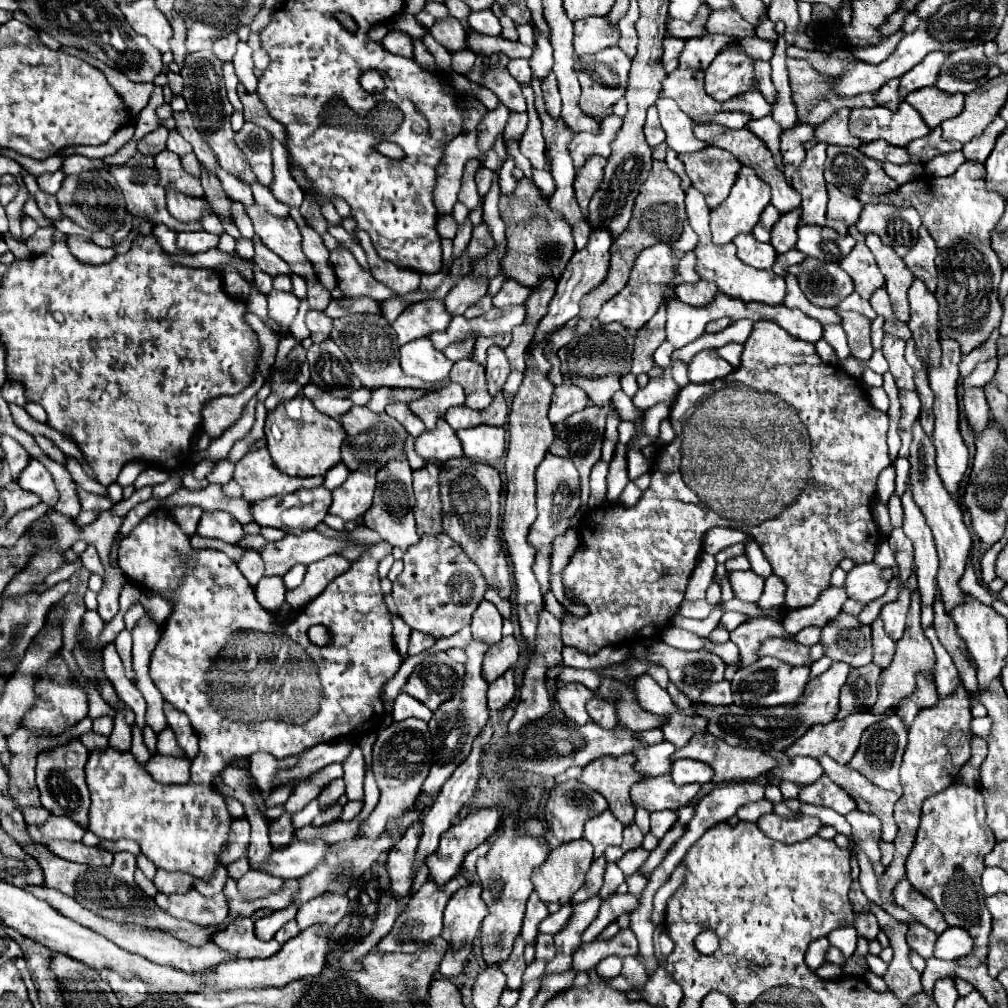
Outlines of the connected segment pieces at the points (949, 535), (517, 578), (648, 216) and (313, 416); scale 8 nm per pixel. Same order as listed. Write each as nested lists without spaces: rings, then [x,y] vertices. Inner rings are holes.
[[[916,420],[916,424],[912,426],[912,450],[910,450],[910,462],[912,462],[912,494],[914,494],[914,502],[918,504],[918,508],[922,510],[928,526],[932,528],[932,536],[934,536],[934,542],[936,542],[936,550],[938,550],[938,556],[940,556],[940,568],[938,568],[938,588],[940,588],[940,596],[942,596],[942,602],[946,606],[946,612],[950,612],[952,608],[964,604],[964,598],[966,594],[962,592],[962,588],[958,586],[962,574],[964,574],[964,568],[966,568],[966,562],[968,562],[968,554],[970,554],[970,548],[972,548],[972,538],[970,538],[970,532],[962,520],[962,508],[956,500],[952,500],[952,496],[948,494],[948,490],[944,488],[938,472],[936,472],[936,464],[934,464],[934,444],[932,440],[924,434],[924,430],[920,428],[920,422]],[[920,444],[924,444],[924,458],[926,458],[926,478],[920,480],[918,474],[916,474],[916,448],[920,448]]]
[[[538,344],[528,356],[526,356],[526,376],[520,384],[518,394],[512,400],[510,408],[510,438],[508,438],[508,450],[506,450],[506,506],[502,516],[502,538],[506,542],[508,560],[514,568],[514,582],[516,582],[516,614],[520,622],[522,636],[526,640],[528,648],[534,648],[536,640],[536,626],[538,626],[538,612],[544,608],[542,604],[542,590],[534,576],[534,560],[536,560],[536,548],[528,544],[526,536],[530,530],[530,524],[536,520],[536,482],[534,472],[538,464],[544,460],[548,446],[554,438],[554,426],[548,420],[548,406],[552,398],[554,386],[548,382],[546,374],[550,372],[550,364],[544,358],[544,344]]]
[[[652,160],[652,170],[648,180],[640,186],[640,194],[634,202],[634,210],[632,210],[632,220],[628,224],[628,228],[614,240],[612,248],[610,248],[610,268],[608,268],[608,276],[606,280],[596,286],[592,292],[588,292],[582,302],[580,302],[580,322],[578,322],[578,332],[584,334],[590,330],[592,320],[600,314],[600,308],[606,300],[610,300],[612,296],[616,296],[628,282],[630,270],[632,270],[632,258],[636,258],[644,248],[656,244],[656,242],[676,242],[682,234],[682,226],[686,222],[686,210],[684,210],[684,190],[680,188],[680,176],[674,174],[666,162],[658,162]]]
[[[296,396],[282,402],[268,414],[268,420],[271,424],[266,422],[266,444],[274,464],[282,472],[290,476],[302,476],[302,478],[316,476],[316,474],[326,474],[334,464],[340,462],[340,446],[344,442],[344,430],[334,418],[318,412],[308,398]],[[287,404],[294,404],[295,418],[286,416]]]

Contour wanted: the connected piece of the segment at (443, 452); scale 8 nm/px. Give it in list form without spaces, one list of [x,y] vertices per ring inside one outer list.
[[[440,418],[436,422],[434,430],[426,430],[424,434],[420,434],[416,438],[416,454],[428,462],[448,462],[452,458],[460,458],[462,456],[462,446],[460,440],[456,436],[456,432],[452,432],[452,428],[448,428],[448,422],[444,418]]]

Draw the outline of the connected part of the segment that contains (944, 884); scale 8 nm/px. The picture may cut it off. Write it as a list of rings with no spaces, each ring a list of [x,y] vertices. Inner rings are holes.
[[[956,782],[944,792],[924,800],[920,828],[906,860],[906,876],[914,888],[936,904],[950,926],[964,928],[972,936],[974,950],[960,958],[958,964],[978,964],[980,960],[986,960],[988,954],[992,916],[984,904],[986,894],[980,888],[980,876],[984,870],[984,856],[994,844],[996,840],[986,826],[984,798],[978,788]]]

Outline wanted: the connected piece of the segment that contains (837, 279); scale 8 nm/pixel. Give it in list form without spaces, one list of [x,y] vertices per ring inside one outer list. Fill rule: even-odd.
[[[806,258],[798,276],[804,296],[822,308],[838,306],[848,294],[854,292],[852,278],[838,266],[822,260]]]

